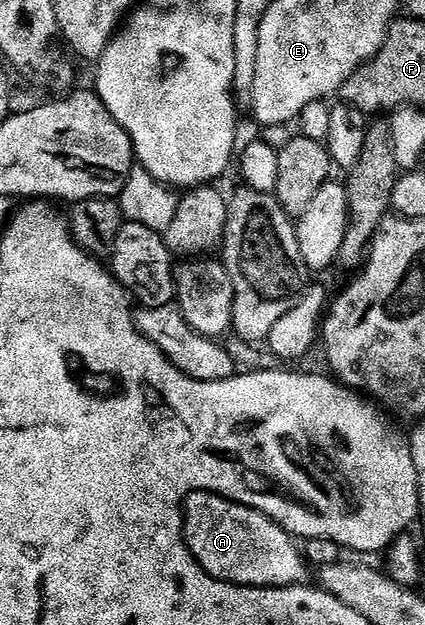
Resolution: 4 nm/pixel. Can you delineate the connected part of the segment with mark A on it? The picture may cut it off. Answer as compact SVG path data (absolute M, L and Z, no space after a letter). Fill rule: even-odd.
M195 491L185 499L184 540L196 563L202 565L210 577L239 587L299 587L307 584L310 567L297 540L271 514L255 511L236 501L212 491Z

